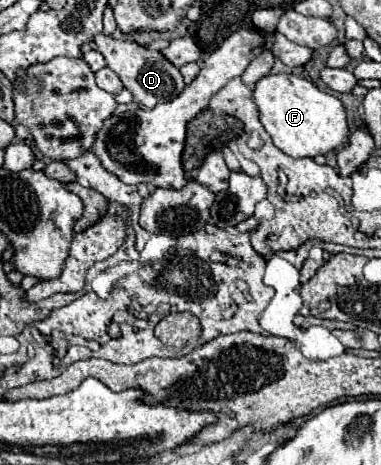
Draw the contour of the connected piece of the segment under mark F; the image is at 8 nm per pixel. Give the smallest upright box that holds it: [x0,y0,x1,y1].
[253,73,347,157]

